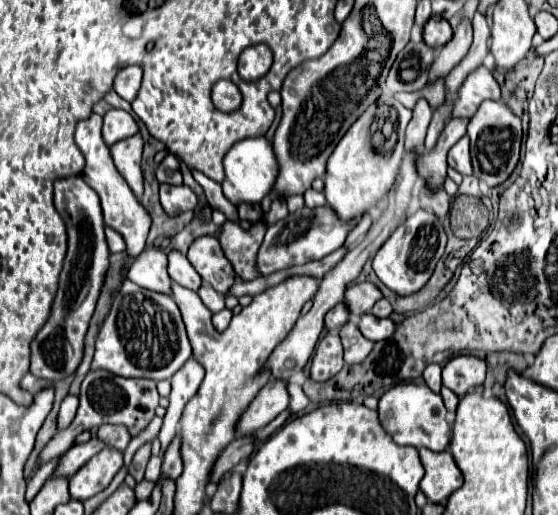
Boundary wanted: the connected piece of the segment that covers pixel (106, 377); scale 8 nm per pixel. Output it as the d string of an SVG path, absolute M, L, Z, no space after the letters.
M89 371L81 383L81 393L79 393L79 409L77 417L73 423L59 431L47 447L39 455L39 463L53 459L57 455L63 455L75 441L75 437L85 431L85 429L97 429L105 423L113 425L125 425L129 433L135 437L145 425L155 417L155 409L159 405L159 393L157 393L157 383L153 379L127 379L127 377L117 377L109 371Z

